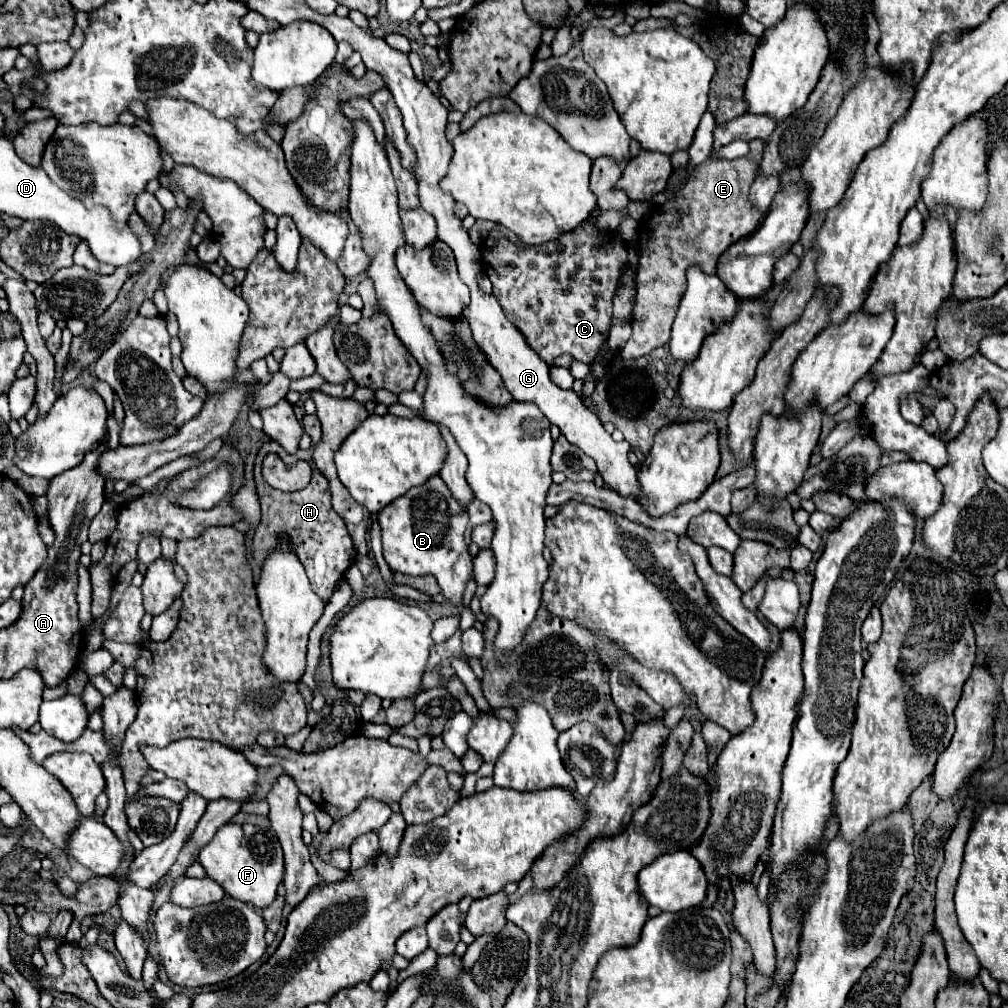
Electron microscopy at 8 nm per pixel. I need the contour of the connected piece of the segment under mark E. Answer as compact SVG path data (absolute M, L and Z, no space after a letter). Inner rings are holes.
M750 140L750 152L744 158L738 160L724 160L708 156L702 164L694 166L692 172L684 168L678 168L672 172L668 180L668 190L674 190L676 196L668 200L664 206L660 206L648 220L646 226L640 230L640 260L638 260L638 272L636 272L636 302L634 302L634 314L632 314L632 338L626 342L626 346L620 350L622 358L640 358L650 354L654 348L660 348L670 338L670 328L678 312L680 298L686 290L686 270L692 266L702 268L706 274L716 274L716 262L718 258L742 236L754 232L762 220L762 214L754 210L748 202L748 190L754 182L756 168L762 158L762 140Z

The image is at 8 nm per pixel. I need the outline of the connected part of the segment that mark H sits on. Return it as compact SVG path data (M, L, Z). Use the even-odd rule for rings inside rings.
M258 454L254 476L256 476L256 488L262 504L262 522L256 528L252 538L254 560L258 562L258 566L262 566L270 556L270 552L282 544L282 536L286 536L290 550L298 556L298 560L306 568L314 594L318 594L324 602L328 602L336 586L344 580L348 568L356 564L356 550L346 530L344 518L340 518L338 512L334 512L332 508L330 486L326 482L326 476L314 468L312 482L308 484L308 488L300 492L282 492L266 484L260 470L262 470L262 458Z

